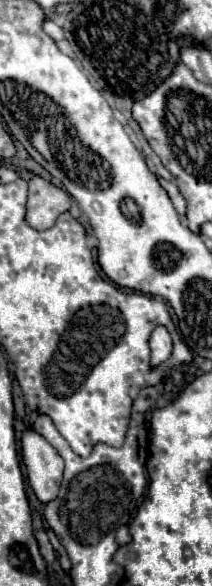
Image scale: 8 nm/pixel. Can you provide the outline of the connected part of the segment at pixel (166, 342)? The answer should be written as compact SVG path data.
M156 326L150 334L150 350L152 350L152 364L162 364L172 354L172 338L164 326Z

